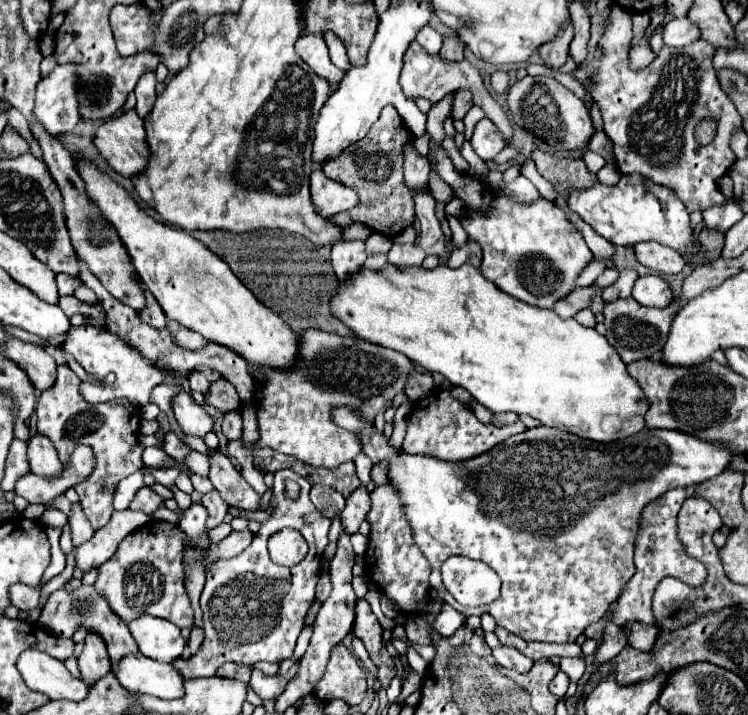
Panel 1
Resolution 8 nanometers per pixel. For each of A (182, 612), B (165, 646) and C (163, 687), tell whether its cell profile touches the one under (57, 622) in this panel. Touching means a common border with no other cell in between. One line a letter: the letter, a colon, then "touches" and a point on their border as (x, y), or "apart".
A: touches (109, 604)
B: touches (132, 637)
C: touches (123, 656)

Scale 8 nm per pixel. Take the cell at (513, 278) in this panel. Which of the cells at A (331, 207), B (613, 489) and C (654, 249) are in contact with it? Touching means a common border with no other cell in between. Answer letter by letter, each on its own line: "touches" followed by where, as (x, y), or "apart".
A: apart
B: apart
C: apart

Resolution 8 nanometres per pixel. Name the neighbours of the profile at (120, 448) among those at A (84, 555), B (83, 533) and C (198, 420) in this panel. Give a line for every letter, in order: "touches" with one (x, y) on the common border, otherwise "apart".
A: touches (106, 523)
B: touches (85, 516)
C: apart

